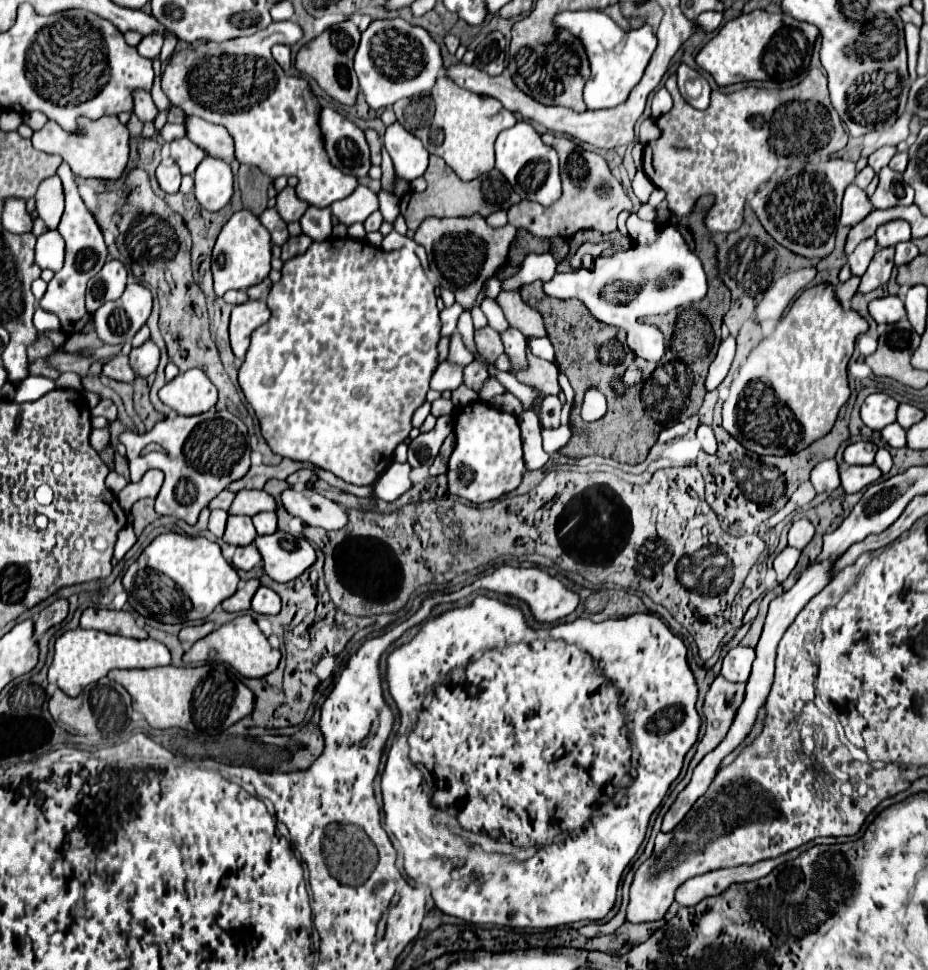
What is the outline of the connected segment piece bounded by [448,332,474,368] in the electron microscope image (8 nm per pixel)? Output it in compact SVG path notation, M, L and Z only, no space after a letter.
M458 332L452 334L452 340L450 340L450 354L448 354L448 362L450 364L458 364L458 366L468 366L470 362L474 360L474 356L470 354L470 350L466 350L462 338Z

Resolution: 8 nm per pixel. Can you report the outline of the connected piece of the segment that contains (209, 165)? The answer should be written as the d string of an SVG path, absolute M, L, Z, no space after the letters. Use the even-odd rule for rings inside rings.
M206 156L194 176L194 196L208 212L222 210L234 194L234 174L228 162Z

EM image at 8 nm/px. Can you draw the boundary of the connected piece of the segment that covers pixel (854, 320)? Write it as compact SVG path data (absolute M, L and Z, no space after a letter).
M818 284L804 290L790 310L780 318L778 326L766 336L742 364L742 370L730 386L730 396L722 406L722 426L746 450L760 456L786 456L806 450L812 442L824 438L836 424L840 408L850 398L846 376L848 360L860 332L868 330L868 322L854 310L844 312L830 284Z

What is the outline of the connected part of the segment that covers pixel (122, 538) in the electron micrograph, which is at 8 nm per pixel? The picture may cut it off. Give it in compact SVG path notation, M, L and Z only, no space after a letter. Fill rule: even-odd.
M128 524L126 528L122 528L118 532L118 540L116 540L116 546L114 546L114 558L116 560L122 560L124 554L134 546L136 543L136 535L132 530L132 524Z

